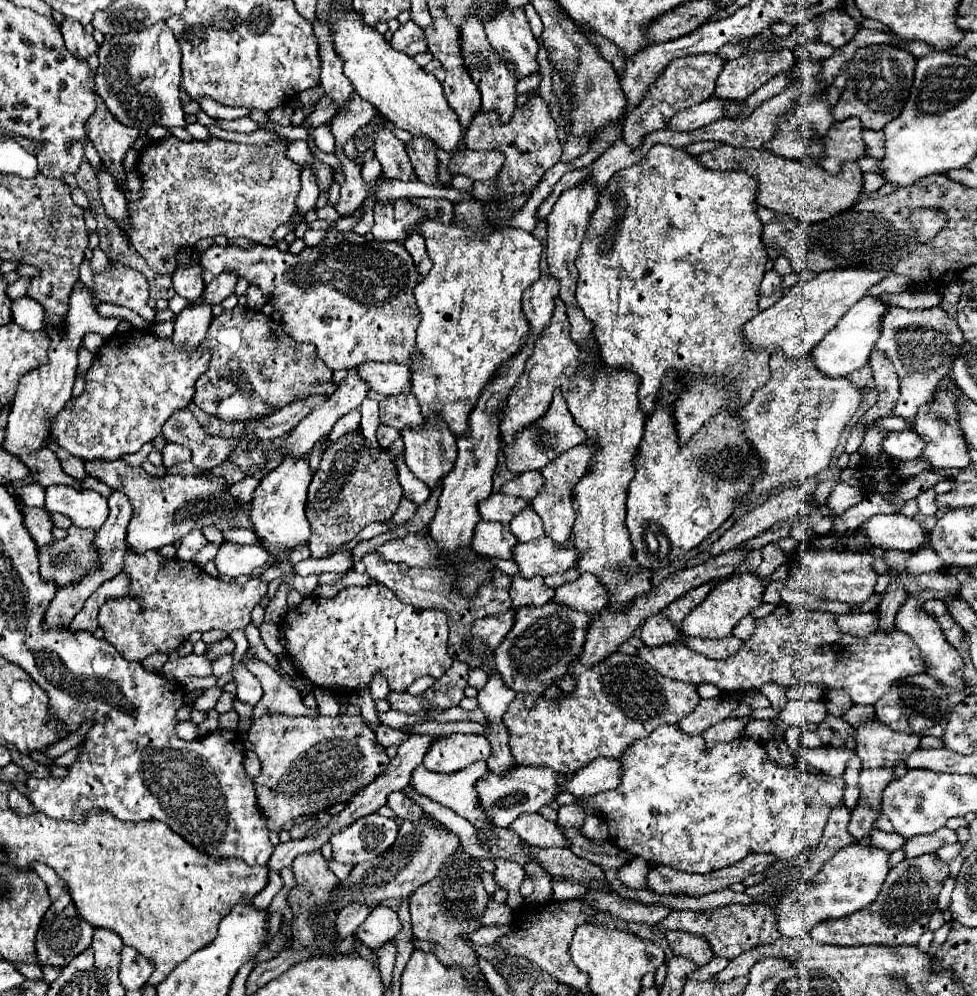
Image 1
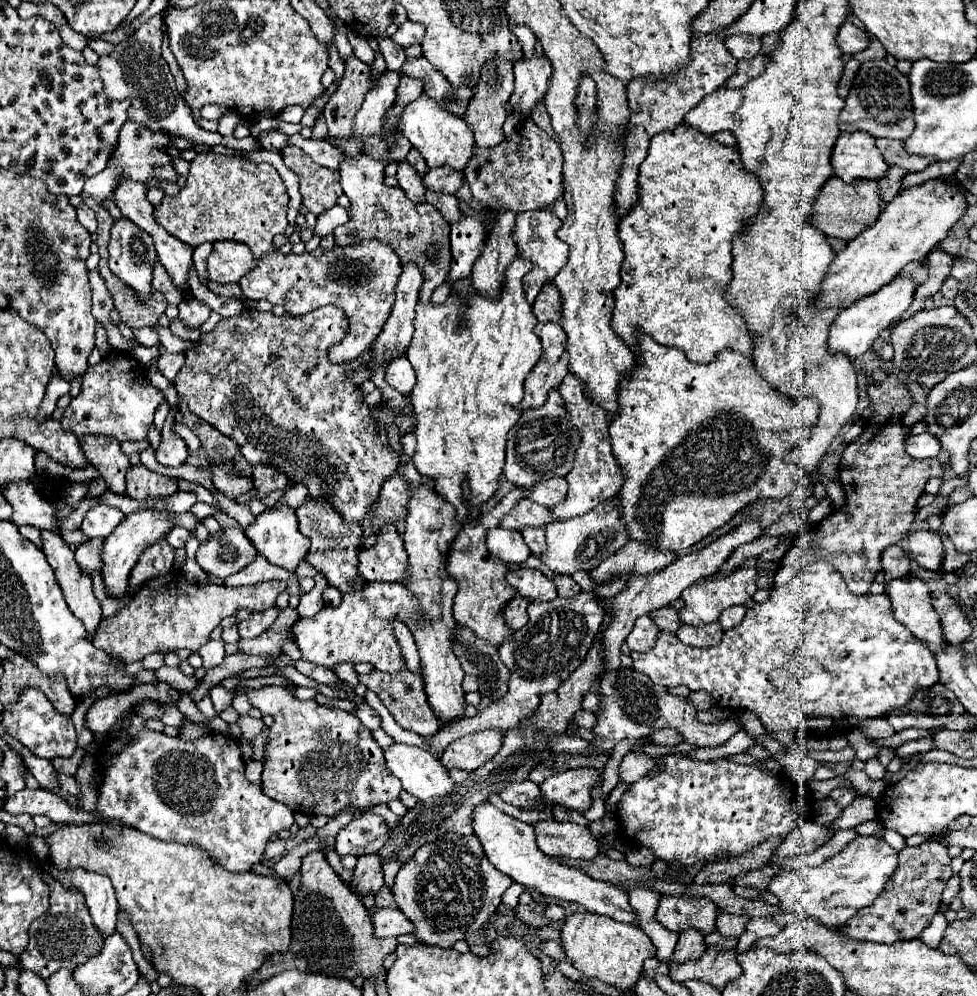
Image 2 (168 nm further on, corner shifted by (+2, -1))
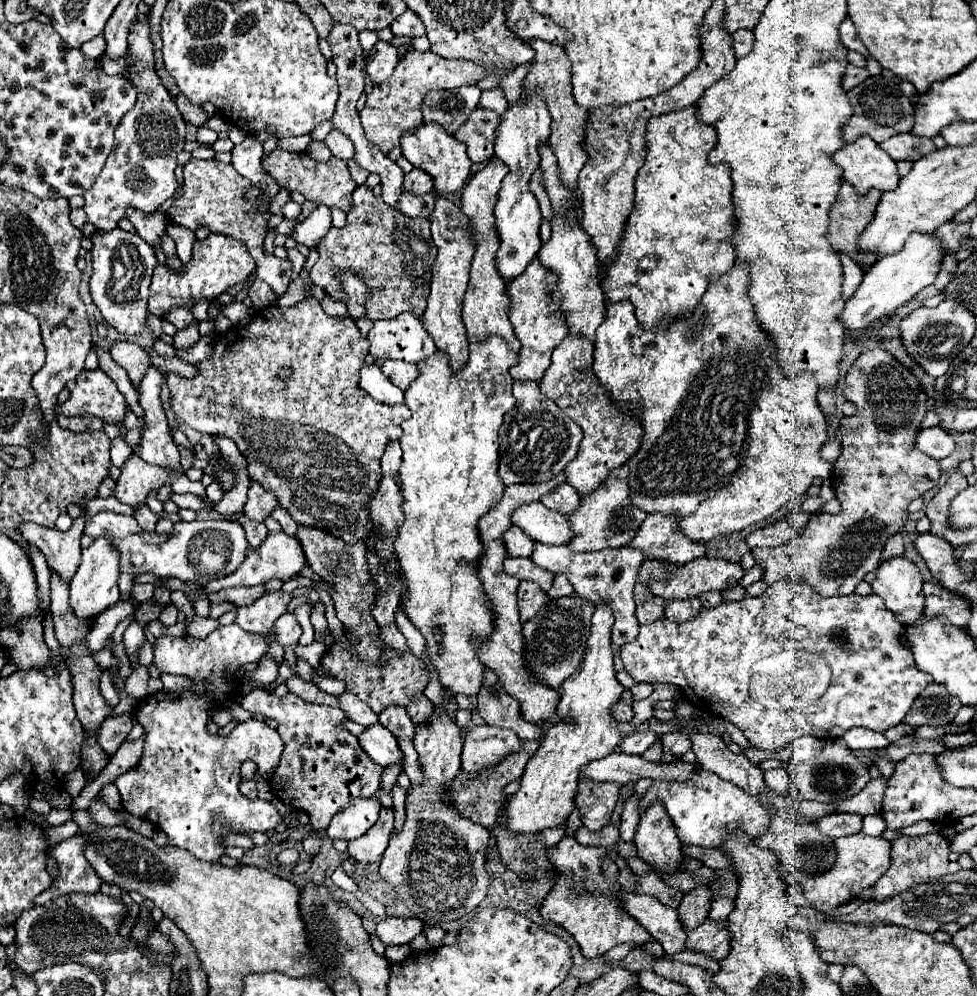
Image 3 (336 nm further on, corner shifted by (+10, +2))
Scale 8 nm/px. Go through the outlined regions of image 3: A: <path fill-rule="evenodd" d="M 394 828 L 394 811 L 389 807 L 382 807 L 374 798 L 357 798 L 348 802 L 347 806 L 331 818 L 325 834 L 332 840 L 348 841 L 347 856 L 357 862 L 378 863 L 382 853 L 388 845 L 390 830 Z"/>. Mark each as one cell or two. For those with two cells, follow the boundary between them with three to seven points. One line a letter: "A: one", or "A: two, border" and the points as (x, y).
A: two, border (382, 807), (369, 830), (360, 837), (353, 838), (348, 842)

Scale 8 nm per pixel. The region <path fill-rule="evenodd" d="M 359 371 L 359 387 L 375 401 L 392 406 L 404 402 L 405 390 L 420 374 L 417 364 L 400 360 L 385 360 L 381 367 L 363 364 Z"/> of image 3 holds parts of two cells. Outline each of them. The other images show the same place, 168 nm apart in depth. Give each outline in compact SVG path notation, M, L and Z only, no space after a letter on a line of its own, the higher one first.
M385 360L382 371L393 385L404 392L420 374L417 364L400 360Z
M375 363L363 364L359 371L359 387L367 391L375 401L392 406L404 402L404 391L389 381L382 371L382 366Z

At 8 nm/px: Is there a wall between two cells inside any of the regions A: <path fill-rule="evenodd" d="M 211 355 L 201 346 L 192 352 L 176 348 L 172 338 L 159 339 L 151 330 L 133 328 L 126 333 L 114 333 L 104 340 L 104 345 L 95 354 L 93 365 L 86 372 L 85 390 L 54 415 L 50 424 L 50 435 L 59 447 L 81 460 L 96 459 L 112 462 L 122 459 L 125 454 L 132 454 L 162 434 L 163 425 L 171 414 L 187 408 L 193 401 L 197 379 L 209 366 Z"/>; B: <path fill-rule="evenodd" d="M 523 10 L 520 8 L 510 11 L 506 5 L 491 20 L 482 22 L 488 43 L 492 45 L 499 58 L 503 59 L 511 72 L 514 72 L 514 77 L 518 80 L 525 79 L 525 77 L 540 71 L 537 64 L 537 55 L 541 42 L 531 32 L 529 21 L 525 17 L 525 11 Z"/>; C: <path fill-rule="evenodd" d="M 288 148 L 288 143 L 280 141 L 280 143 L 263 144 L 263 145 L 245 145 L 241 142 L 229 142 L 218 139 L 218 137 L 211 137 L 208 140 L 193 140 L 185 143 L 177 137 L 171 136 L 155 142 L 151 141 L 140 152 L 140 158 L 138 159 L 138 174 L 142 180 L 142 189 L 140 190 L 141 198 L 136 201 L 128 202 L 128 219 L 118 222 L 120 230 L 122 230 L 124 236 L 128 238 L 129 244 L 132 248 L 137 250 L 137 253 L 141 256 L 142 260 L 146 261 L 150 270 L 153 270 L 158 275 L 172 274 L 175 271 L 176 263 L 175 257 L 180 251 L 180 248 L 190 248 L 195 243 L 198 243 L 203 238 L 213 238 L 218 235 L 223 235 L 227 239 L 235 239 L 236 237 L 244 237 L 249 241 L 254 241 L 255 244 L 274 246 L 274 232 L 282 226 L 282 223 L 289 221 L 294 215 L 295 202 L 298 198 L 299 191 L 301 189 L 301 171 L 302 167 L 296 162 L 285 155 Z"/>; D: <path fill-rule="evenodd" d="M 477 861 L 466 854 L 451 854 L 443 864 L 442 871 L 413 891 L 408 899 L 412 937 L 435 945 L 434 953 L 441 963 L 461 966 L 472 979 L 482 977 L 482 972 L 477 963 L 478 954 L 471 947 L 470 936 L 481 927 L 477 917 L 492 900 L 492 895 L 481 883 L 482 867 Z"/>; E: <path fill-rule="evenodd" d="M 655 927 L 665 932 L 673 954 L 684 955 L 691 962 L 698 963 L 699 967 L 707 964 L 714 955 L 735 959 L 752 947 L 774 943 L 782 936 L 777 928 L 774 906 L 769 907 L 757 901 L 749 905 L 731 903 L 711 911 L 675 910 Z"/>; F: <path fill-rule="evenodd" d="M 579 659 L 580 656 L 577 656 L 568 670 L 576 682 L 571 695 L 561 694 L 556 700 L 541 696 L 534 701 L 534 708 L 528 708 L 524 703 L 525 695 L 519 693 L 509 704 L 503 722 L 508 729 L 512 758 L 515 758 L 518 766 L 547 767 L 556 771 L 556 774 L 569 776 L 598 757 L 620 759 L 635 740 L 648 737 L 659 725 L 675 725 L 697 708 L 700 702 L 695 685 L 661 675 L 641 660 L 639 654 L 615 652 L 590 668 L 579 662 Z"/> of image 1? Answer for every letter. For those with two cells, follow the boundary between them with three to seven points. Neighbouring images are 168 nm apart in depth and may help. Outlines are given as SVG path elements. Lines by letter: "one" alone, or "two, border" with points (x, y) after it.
A: one
B: one
C: one
D: one
E: two, border (665, 932), (670, 929), (681, 929), (700, 935), (710, 945), (714, 954)
F: one

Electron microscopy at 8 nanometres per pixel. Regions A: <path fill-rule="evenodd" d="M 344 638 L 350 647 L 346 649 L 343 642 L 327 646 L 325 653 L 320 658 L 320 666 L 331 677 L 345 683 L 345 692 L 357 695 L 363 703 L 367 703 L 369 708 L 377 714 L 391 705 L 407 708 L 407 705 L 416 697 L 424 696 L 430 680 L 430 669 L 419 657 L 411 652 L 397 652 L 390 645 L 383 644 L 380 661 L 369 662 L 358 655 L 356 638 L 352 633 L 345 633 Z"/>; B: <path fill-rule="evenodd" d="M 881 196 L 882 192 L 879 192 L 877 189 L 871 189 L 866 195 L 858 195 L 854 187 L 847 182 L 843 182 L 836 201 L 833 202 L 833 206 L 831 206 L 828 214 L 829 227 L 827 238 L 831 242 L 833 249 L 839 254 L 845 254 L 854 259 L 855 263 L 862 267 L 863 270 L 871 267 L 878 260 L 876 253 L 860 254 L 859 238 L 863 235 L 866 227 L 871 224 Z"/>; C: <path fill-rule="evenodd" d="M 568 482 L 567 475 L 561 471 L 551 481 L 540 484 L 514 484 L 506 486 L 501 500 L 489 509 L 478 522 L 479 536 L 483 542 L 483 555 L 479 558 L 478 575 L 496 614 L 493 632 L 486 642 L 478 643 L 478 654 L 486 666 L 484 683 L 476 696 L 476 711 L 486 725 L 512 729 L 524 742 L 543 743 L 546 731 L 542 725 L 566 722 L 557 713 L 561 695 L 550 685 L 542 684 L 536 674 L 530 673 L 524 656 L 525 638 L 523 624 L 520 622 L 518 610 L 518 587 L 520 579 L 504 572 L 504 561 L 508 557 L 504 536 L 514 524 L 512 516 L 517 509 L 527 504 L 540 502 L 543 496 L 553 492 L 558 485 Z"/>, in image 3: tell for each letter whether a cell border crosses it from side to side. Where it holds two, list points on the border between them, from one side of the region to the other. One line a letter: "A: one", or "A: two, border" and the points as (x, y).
A: one
B: one
C: two, border (486, 668), (496, 676), (500, 685), (515, 700), (520, 716), (526, 722), (540, 727)

